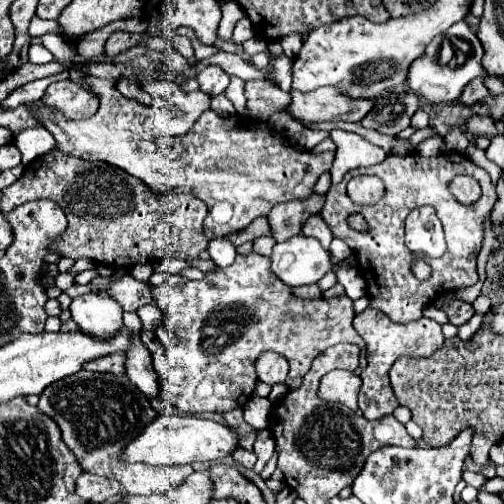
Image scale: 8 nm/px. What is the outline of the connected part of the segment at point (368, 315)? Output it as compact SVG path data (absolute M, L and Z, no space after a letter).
M367 307L363 313L357 313L353 319L353 327L357 329L357 333L363 337L365 347L367 347L367 369L361 371L361 391L359 391L359 409L363 411L363 415L367 419L379 419L383 415L393 413L393 409L397 407L397 399L395 393L389 385L389 369L391 365L399 359L399 357L429 357L433 355L445 341L443 333L441 333L441 325L433 319L419 319L415 323L407 323L407 325L399 325L393 323L383 311L371 309Z

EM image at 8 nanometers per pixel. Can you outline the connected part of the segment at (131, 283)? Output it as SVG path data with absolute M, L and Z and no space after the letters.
M125 275L121 279L111 277L95 277L91 281L93 291L107 289L109 295L125 309L125 311L137 311L141 305L153 303L151 285L145 281L137 281L133 275Z

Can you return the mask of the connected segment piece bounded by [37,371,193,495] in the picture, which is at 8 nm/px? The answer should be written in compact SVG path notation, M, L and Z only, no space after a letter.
M81 371L69 375L57 383L51 383L39 397L37 409L49 415L61 429L65 445L73 451L75 459L87 473L95 473L107 479L117 479L125 493L151 495L167 493L181 485L191 473L191 465L177 467L149 467L147 463L125 463L121 451L131 443L141 429L145 429L157 417L149 399L125 379L125 375L91 373Z

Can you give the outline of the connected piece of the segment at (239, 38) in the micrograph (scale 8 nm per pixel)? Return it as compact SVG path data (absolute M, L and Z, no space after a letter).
M243 17L243 19L237 23L235 31L233 31L233 41L235 41L235 43L243 43L243 41L255 37L255 35L257 35L257 31L255 31L253 23L251 23L247 17Z

